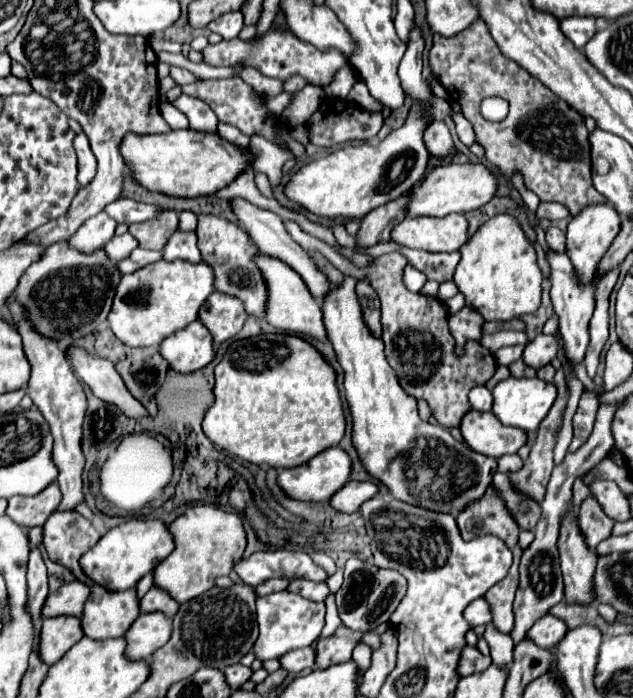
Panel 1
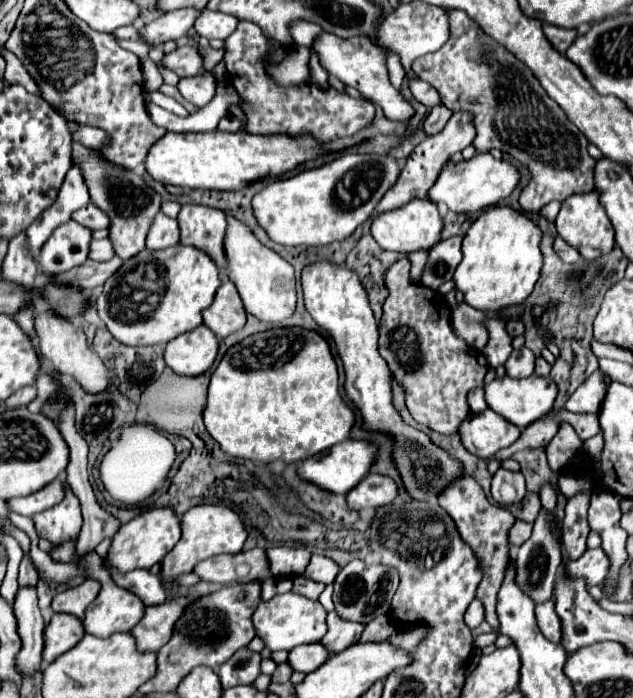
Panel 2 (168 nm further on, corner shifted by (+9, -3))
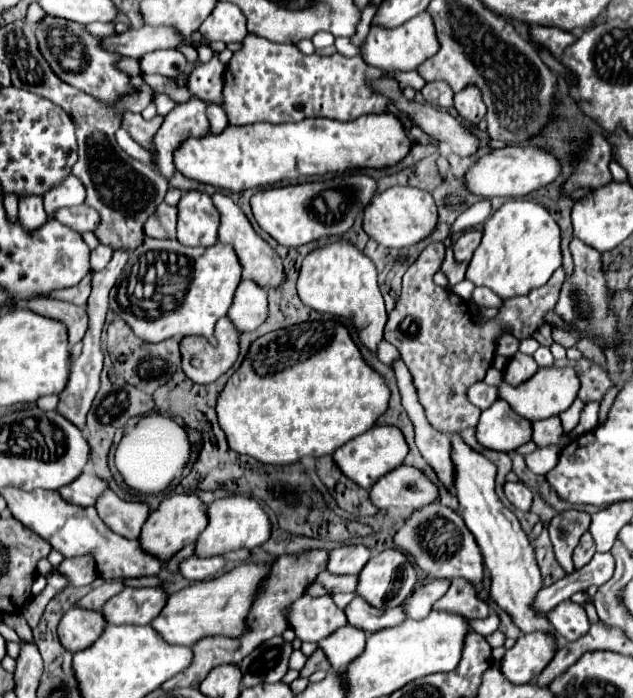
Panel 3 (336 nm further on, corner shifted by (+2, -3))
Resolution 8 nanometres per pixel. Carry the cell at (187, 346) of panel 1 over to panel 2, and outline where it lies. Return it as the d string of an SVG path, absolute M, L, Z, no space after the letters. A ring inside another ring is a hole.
M199 325L165 347L167 365L179 375L203 375L215 361L219 341L207 325Z

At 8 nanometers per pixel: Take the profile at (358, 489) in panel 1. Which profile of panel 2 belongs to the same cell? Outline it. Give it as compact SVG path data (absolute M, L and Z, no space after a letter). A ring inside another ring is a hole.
M373 473L367 475L355 489L347 493L347 503L351 503L351 507L355 507L357 511L363 507L377 509L393 503L397 495L399 495L399 487L391 477Z

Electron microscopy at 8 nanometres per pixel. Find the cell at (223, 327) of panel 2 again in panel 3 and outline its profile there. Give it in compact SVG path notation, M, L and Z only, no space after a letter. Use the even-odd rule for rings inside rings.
M242 281L238 285L238 291L234 293L234 303L226 317L236 325L240 333L246 333L254 331L264 323L266 311L268 311L266 291L262 291L262 287L258 287L254 281Z

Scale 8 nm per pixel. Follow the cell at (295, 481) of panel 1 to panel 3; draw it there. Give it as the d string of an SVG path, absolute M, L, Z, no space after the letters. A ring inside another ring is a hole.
M384 425L384 427L372 427L364 435L358 435L356 439L344 443L340 449L334 451L334 463L338 463L338 469L348 479L354 479L360 487L370 489L382 475L392 471L394 467L402 465L404 457L408 455L408 445L404 441L404 435L398 427Z

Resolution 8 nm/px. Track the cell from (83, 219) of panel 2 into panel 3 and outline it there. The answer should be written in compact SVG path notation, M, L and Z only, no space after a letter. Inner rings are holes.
M78 205L78 207L68 207L68 209L60 209L56 213L56 221L72 227L78 233L86 233L86 231L94 231L94 227L98 227L98 211L92 211L92 207L88 205Z

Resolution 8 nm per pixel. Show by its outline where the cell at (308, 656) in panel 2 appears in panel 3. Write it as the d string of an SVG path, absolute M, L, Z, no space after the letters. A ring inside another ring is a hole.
M344 625L330 637L322 639L318 643L318 649L324 651L332 671L336 673L342 671L350 661L354 661L358 653L364 651L364 645L366 645L366 633L352 625Z

